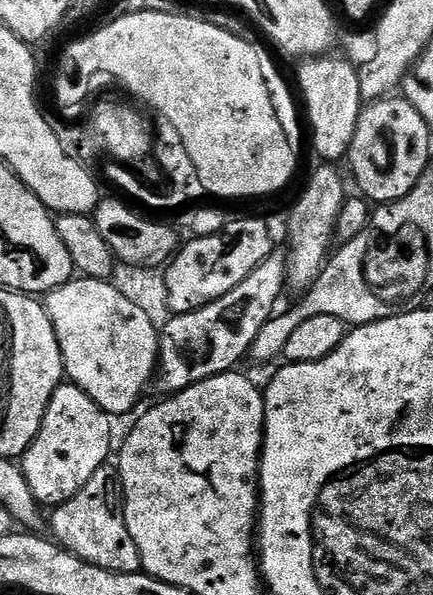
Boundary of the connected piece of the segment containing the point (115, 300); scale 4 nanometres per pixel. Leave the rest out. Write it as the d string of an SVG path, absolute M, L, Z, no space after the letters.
M76 276L61 288L51 290L45 296L47 315L57 332L57 344L63 353L63 368L66 377L80 386L109 416L127 414L139 402L139 397L152 385L159 364L160 331L137 304L121 296L110 281L102 278Z

